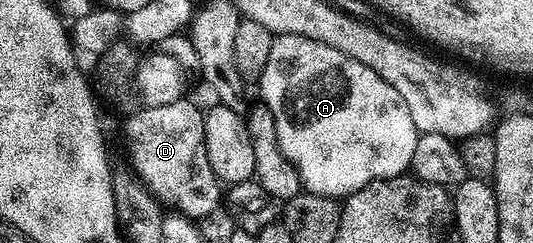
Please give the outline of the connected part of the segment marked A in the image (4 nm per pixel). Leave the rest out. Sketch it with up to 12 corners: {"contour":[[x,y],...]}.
{"contour":[[276,35],[261,102],[313,195],[409,168],[420,133],[368,65]]}

